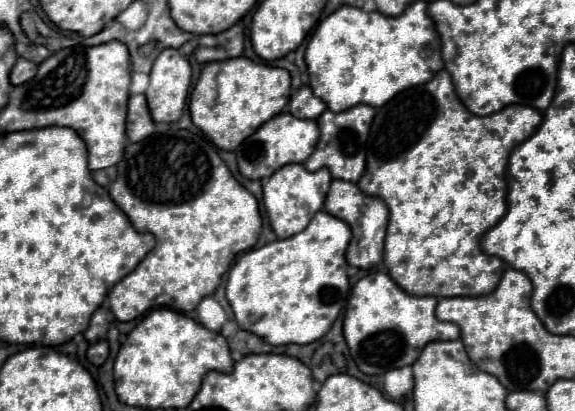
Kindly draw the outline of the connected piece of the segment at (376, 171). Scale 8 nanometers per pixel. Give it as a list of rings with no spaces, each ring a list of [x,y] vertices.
[[[447,70],[437,72],[427,84],[429,90],[425,84],[413,86],[377,108],[367,140],[367,170],[357,186],[369,196],[383,198],[389,208],[383,262],[403,290],[437,298],[491,294],[501,280],[503,260],[481,250],[481,236],[507,212],[505,170],[511,150],[539,128],[543,116],[521,104],[511,104],[489,116],[475,116],[457,98]]]

